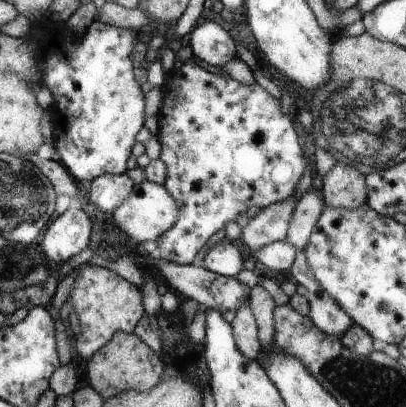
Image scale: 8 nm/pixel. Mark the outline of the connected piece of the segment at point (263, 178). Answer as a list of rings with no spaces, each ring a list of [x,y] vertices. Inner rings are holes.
[[[193,56],[183,62],[182,67],[179,70],[171,69],[170,74],[166,74],[164,84],[160,87],[162,90],[162,105],[156,115],[158,131],[156,136],[161,145],[161,161],[165,163],[167,169],[167,181],[163,185],[167,188],[167,191],[174,196],[175,203],[179,205],[179,219],[169,231],[165,231],[162,237],[156,239],[158,250],[156,256],[168,262],[175,262],[178,264],[191,264],[197,256],[205,243],[211,238],[214,233],[217,233],[219,229],[223,229],[230,221],[236,220],[241,213],[245,213],[251,205],[255,207],[261,207],[261,209],[270,206],[273,203],[283,201],[287,197],[293,195],[293,189],[297,187],[297,181],[303,177],[305,169],[307,169],[307,157],[303,155],[303,147],[299,143],[299,137],[297,137],[297,131],[295,131],[295,123],[291,117],[287,117],[283,111],[281,111],[281,101],[275,99],[273,95],[270,95],[259,84],[243,85],[243,83],[237,80],[229,79],[229,77],[221,77],[221,75],[215,75],[205,70],[199,65],[199,63],[193,59]]]

